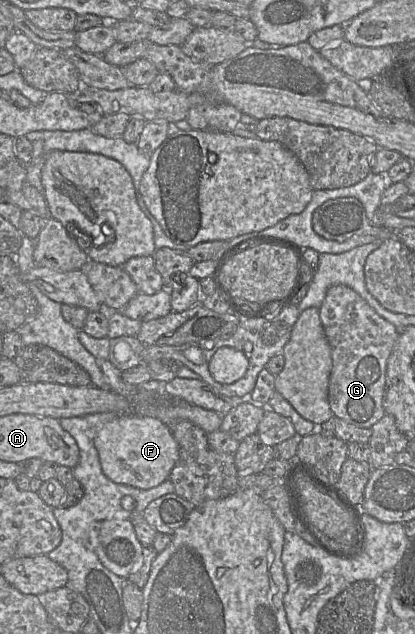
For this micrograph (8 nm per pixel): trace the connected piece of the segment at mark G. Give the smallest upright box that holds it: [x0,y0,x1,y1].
[319,286,399,428]

